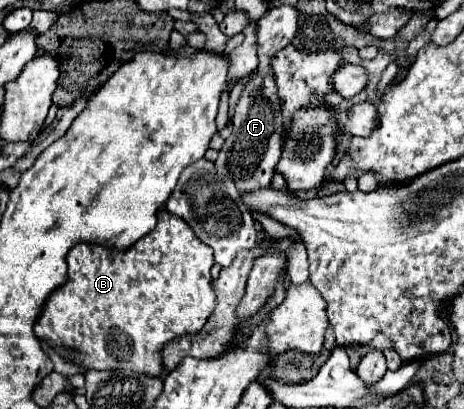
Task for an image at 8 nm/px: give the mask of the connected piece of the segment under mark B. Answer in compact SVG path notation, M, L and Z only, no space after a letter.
M161 210L161 212L157 214L157 226L153 228L153 232L145 234L145 236L143 236L141 240L137 240L129 250L125 250L125 252L115 250L115 252L113 252L113 248L107 248L107 246L77 244L77 246L69 252L67 264L69 264L69 280L67 280L67 284L63 284L61 288L57 288L57 290L49 296L49 300L47 300L47 304L45 304L45 308L43 308L41 316L39 316L39 320L37 320L37 324L35 324L35 334L37 334L41 340L45 340L47 346L53 348L53 350L65 348L65 350L69 350L69 352L75 352L73 356L69 356L67 362L75 362L75 364L83 366L85 370L129 370L129 372L141 372L141 374L145 374L145 376L161 376L161 374L165 372L163 360L161 360L161 350L163 350L163 346L165 346L169 340L177 338L177 336L183 336L183 334L197 334L197 332L205 326L209 314L211 314L213 308L215 308L215 292L213 292L213 288L211 288L211 274L209 274L209 270L211 270L211 266L213 266L213 250L211 250L207 244L203 244L201 240L197 240L197 236L195 236L193 230L189 228L189 224L185 224L185 220L181 220L181 218L173 216L173 214L169 214L167 210Z

